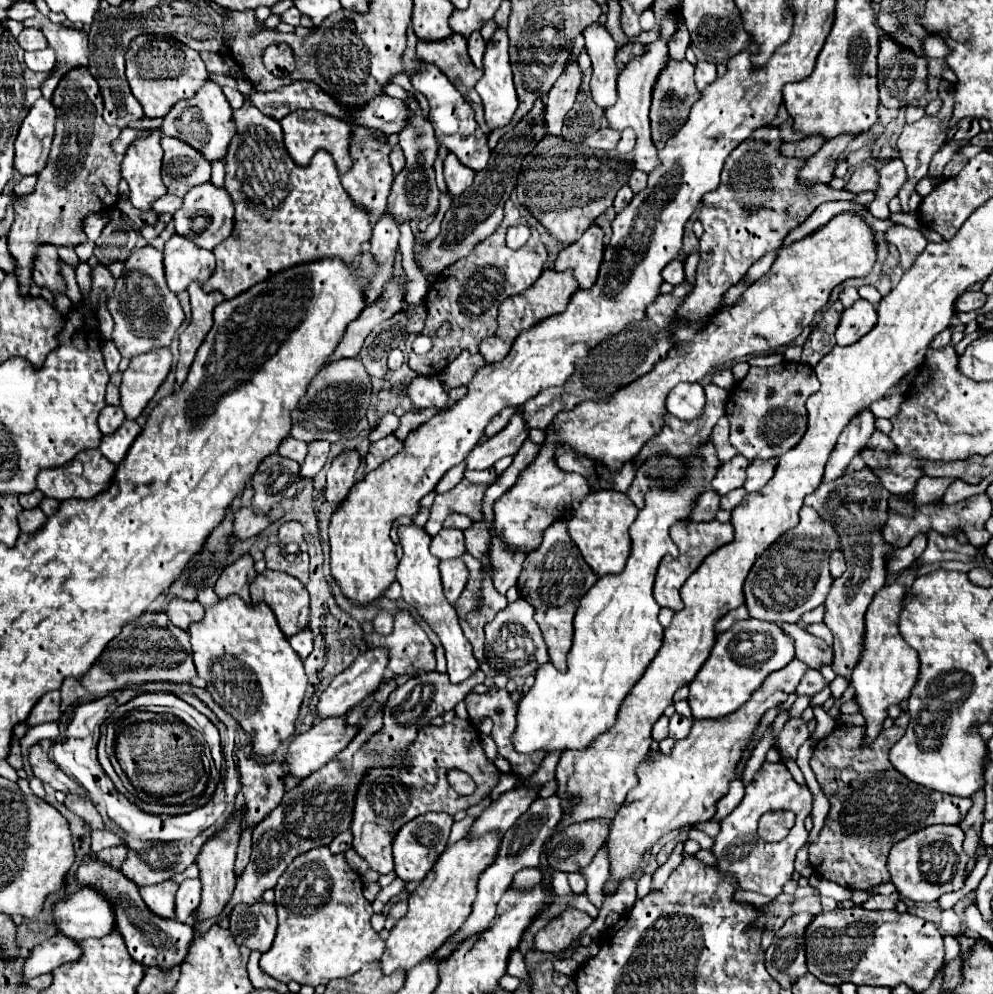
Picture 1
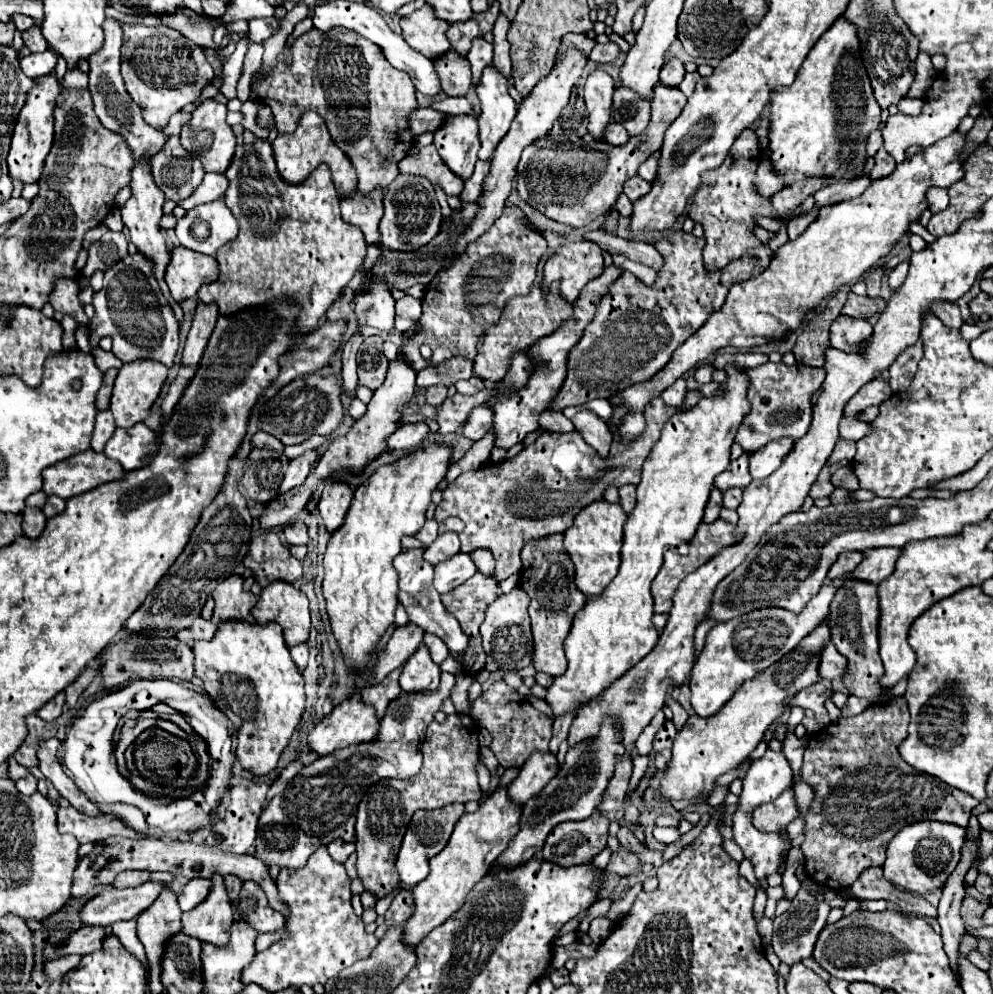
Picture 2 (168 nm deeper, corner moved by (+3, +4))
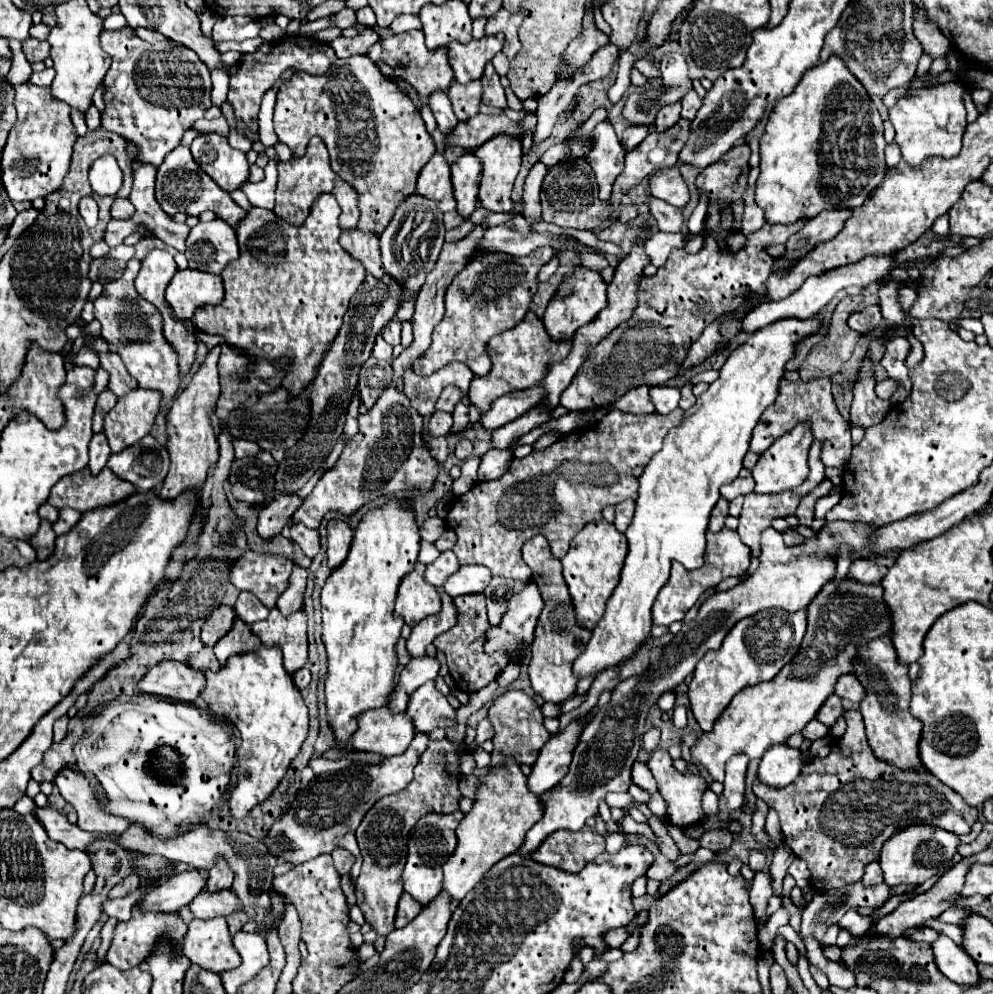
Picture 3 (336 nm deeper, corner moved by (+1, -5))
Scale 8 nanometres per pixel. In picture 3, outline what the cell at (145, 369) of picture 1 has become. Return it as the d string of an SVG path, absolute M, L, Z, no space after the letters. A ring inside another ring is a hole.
M129 391L105 415L105 435L111 453L119 453L141 441L153 427L161 397L155 391Z

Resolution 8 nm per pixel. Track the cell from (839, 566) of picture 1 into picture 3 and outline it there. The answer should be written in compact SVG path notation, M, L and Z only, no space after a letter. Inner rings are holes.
M877 557L877 559L857 559L851 563L849 577L861 581L861 583L879 583L889 567L895 563L893 557Z

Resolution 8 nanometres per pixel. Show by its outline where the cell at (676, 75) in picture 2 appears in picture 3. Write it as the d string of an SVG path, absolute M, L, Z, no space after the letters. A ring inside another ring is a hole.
M675 103L675 105L665 105L661 111L659 111L659 115L657 115L657 119L655 119L655 129L657 131L667 131L669 127L673 127L679 119L681 119L681 105L679 103Z

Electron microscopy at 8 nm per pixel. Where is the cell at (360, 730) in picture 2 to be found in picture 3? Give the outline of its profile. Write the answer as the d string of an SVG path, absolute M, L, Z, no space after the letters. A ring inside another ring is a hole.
M381 707L359 715L359 729L351 743L357 751L393 757L407 751L415 733L413 719L407 713L391 713L389 707Z

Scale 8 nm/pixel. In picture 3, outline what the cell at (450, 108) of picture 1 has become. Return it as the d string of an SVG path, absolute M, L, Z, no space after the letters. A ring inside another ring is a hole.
M467 153L451 165L453 179L453 197L457 201L457 213L463 219L469 219L477 207L477 191L481 181L481 161Z

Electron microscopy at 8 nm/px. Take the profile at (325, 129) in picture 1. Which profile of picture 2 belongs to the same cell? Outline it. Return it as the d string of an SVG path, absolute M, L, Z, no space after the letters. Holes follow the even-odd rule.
M315 112L303 114L291 136L279 134L273 140L273 154L275 154L277 166L279 166L279 174L283 174L283 178L287 178L287 182L299 182L299 180L307 178L307 174L311 174L311 170L315 170L315 166L325 162L325 164L329 164L329 168L333 172L333 182L341 196L353 194L357 188L357 174L355 174L351 160L343 154L343 150L339 150L339 146L335 146L335 140L331 138L327 126L323 126L323 118L319 118L319 114L315 114Z

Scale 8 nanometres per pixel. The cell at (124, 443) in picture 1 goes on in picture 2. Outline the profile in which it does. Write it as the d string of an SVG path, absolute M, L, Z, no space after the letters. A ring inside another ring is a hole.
M141 422L131 428L117 428L103 452L107 458L117 460L129 472L145 466L149 456L157 452L157 434Z

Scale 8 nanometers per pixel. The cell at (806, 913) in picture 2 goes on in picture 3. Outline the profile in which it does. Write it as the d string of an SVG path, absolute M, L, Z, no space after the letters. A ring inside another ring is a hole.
M861 881L845 885L837 891L817 893L803 909L799 937L821 939L831 923L837 923L853 907L881 907L887 901L889 885L863 885Z

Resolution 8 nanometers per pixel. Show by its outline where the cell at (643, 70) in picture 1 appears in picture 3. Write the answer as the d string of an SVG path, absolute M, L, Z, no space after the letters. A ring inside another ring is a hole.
M671 167L671 169L661 169L657 171L651 181L649 181L649 187L651 187L651 193L675 207L685 207L691 199L691 193L679 173L677 167Z

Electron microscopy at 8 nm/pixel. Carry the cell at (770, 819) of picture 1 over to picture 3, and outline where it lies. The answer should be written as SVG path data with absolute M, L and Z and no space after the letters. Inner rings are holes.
M845 711L847 733L833 745L831 753L825 759L811 759L803 765L801 775L787 787L769 787L759 779L753 781L753 793L761 797L769 807L779 813L783 843L803 861L807 861L811 871L811 887L813 891L829 891L841 889L845 883L859 881L863 877L863 867L871 861L879 859L881 847L885 839L889 839L895 831L915 823L927 823L951 831L955 835L965 835L971 831L977 821L977 809L967 805L961 795L953 789L945 787L939 779L935 779L923 767L917 771L901 771L893 765L881 763L873 751L869 751L865 724L859 711Z

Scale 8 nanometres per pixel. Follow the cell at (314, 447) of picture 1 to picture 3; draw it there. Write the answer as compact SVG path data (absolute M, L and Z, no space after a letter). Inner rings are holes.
M279 495L269 505L265 505L259 511L259 523L257 523L259 537L269 541L269 539L281 535L283 527L291 521L291 517L299 505L301 505L299 495Z

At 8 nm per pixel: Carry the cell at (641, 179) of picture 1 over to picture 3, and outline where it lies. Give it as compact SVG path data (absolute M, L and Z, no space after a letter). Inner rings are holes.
M649 197L649 211L657 221L659 231L669 231L669 233L679 233L683 227L683 213L681 209L657 199Z

